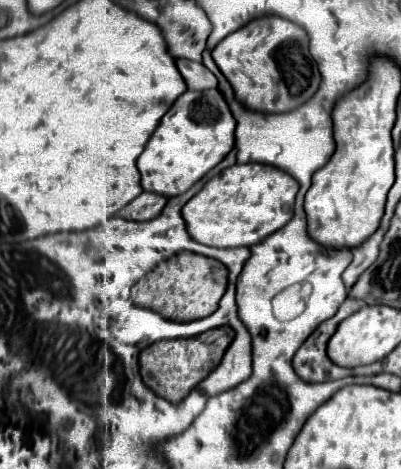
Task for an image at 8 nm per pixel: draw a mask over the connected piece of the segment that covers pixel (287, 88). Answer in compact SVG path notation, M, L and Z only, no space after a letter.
M278 16L248 22L244 30L226 36L212 50L212 58L230 82L236 100L254 112L290 112L308 102L320 84L316 62L308 52L306 32Z

